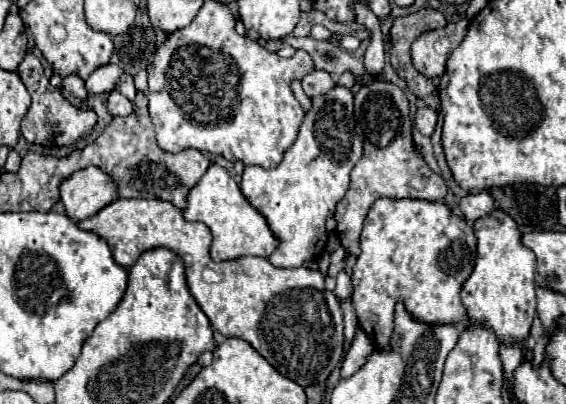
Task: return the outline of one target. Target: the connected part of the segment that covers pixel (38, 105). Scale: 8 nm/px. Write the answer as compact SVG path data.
M26 53L24 61L20 61L16 73L20 75L22 83L26 85L28 93L32 95L32 105L28 109L28 113L22 119L22 129L20 133L26 137L28 143L42 143L42 145L70 145L74 141L78 141L80 137L84 137L94 125L96 125L96 113L94 111L84 111L74 107L60 89L52 87L48 77L44 75L42 63L34 53Z

